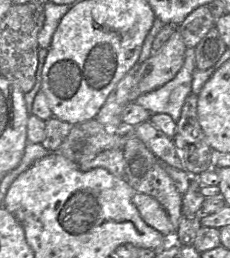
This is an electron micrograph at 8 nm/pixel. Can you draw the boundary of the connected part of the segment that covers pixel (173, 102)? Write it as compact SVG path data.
M187 47L184 65L177 75L162 87L139 96L134 103L151 114L168 114L177 123L185 99L192 93L191 85L195 69L195 47Z

